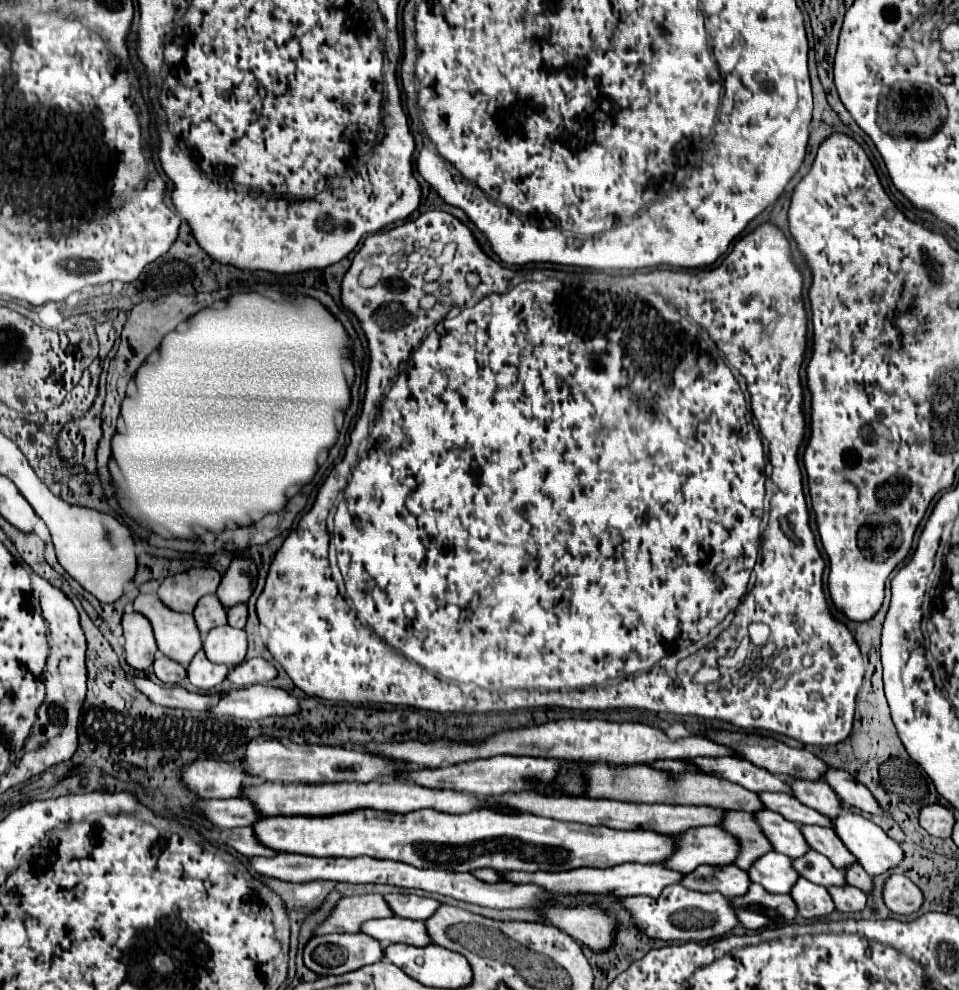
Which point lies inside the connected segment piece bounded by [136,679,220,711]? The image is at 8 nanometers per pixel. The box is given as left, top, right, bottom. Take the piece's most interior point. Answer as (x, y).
(178, 697)

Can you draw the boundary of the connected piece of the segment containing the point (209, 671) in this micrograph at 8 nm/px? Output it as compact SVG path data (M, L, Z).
M200 649L192 663L188 665L188 679L194 687L202 689L202 691L212 691L216 689L228 675L228 667L226 665L218 665L206 659L204 651Z

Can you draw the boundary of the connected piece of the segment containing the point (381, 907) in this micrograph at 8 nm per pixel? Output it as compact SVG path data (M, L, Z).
M362 895L362 897L344 897L334 909L332 917L326 919L336 933L360 933L360 925L370 919L394 917L394 911L388 907L382 895Z

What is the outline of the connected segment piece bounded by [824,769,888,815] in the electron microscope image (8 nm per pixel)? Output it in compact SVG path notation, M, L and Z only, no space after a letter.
M830 769L828 777L824 777L824 781L838 793L838 797L846 805L852 805L852 807L856 807L860 811L866 811L870 815L888 815L886 809L880 807L876 797L868 791L868 787L858 783L850 773Z

